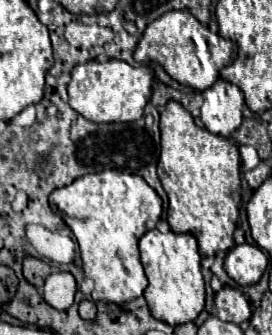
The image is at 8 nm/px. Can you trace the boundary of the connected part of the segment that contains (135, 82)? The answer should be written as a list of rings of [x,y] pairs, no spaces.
[[[108,59],[104,63],[88,61],[72,69],[68,83],[70,107],[84,119],[94,123],[130,123],[138,121],[152,93],[152,71],[150,67],[132,67],[120,59]]]

